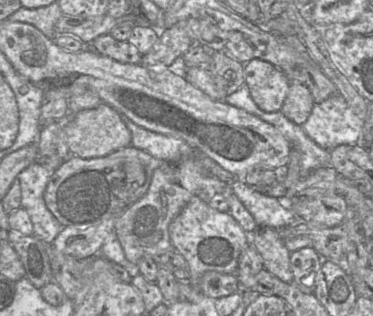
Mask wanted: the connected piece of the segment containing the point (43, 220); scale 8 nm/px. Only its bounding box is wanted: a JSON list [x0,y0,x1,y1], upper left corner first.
[17,162,66,243]

